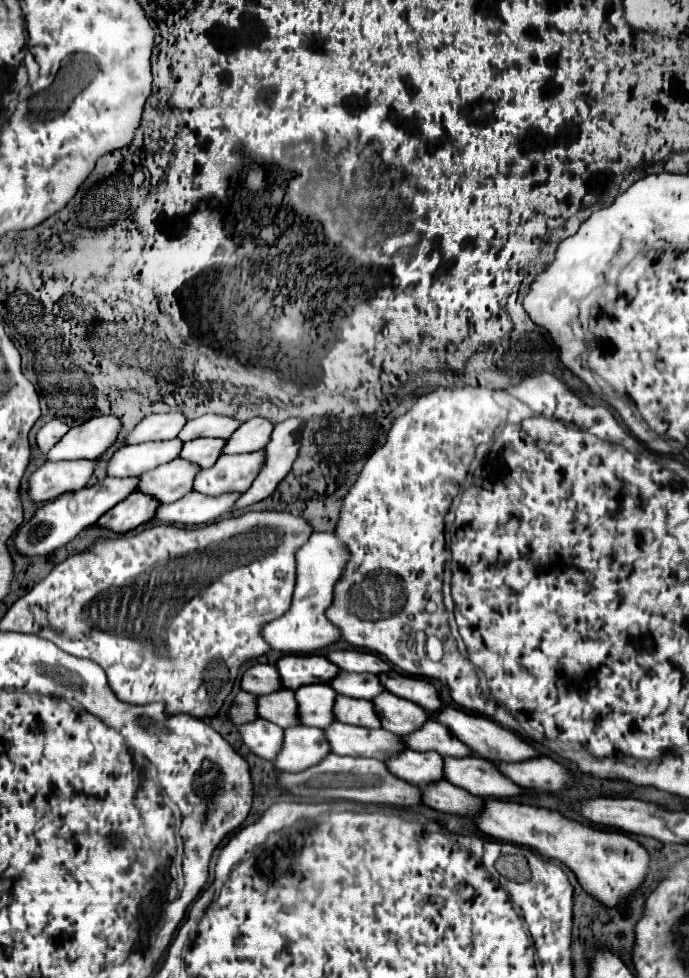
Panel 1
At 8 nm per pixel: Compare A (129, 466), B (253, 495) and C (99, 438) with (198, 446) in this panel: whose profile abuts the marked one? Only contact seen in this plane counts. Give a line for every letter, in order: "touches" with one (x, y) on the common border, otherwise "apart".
A: touches (179, 449)
B: apart
C: apart

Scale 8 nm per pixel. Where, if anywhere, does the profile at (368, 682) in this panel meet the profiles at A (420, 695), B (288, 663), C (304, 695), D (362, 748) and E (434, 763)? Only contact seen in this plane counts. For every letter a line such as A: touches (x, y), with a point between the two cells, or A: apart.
A: touches (380, 683)
B: touches (333, 677)
C: touches (332, 688)
D: apart
E: apart

